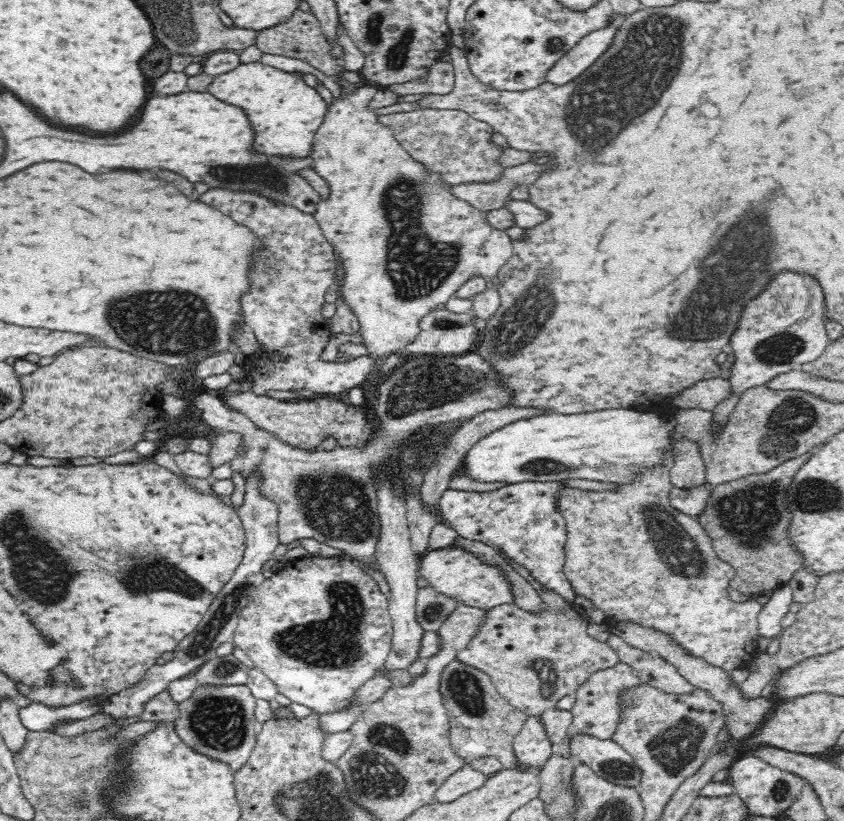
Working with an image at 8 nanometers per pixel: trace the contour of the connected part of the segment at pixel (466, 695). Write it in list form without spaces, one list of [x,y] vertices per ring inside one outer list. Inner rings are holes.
[[[456,658],[444,666],[439,689],[449,716],[450,744],[458,756],[466,760],[494,757],[503,769],[530,770],[539,774],[542,767],[518,763],[514,752],[515,736],[524,726],[527,714],[512,706],[497,691],[488,674]]]

